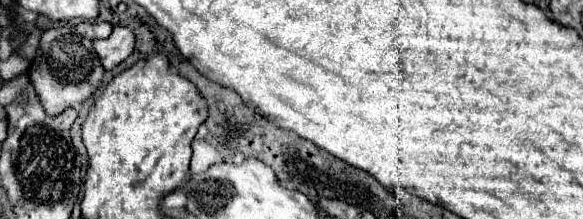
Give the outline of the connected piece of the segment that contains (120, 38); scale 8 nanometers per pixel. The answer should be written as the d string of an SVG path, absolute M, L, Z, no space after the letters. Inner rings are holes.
M115 26L113 34L107 40L95 40L93 48L105 70L113 70L117 64L121 64L125 58L131 56L135 48L135 36L129 28Z

